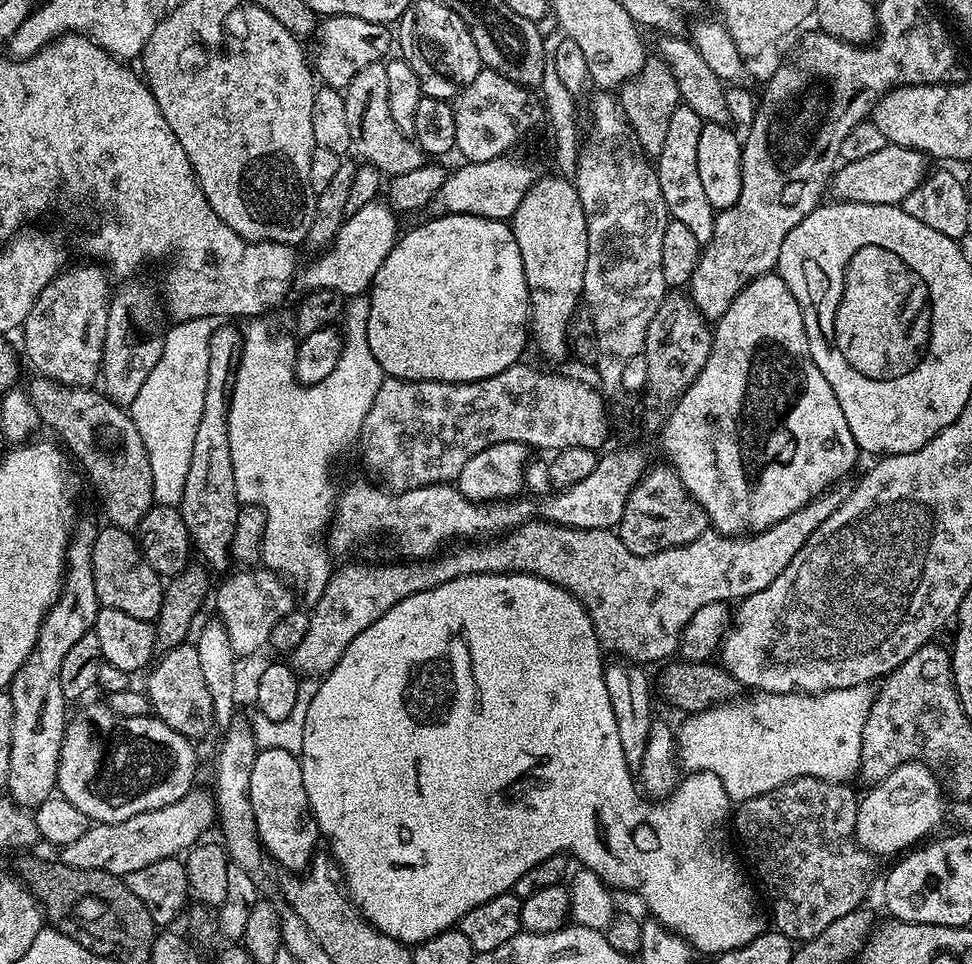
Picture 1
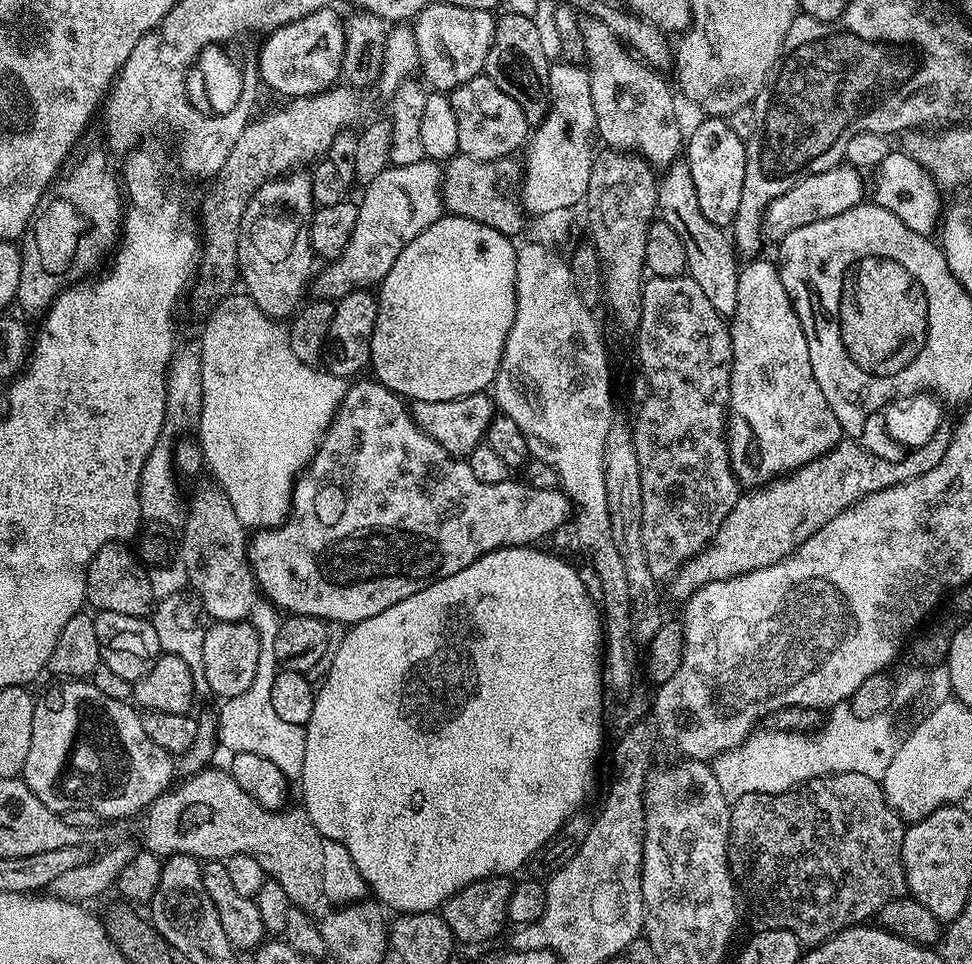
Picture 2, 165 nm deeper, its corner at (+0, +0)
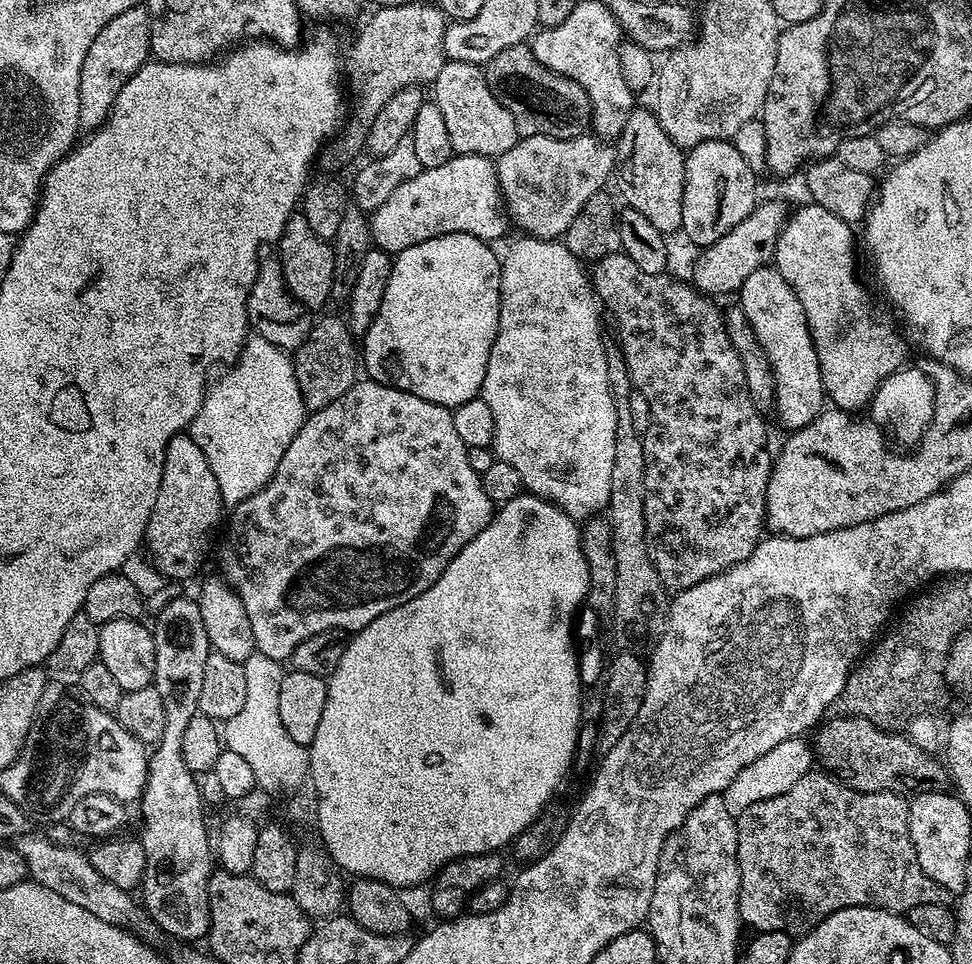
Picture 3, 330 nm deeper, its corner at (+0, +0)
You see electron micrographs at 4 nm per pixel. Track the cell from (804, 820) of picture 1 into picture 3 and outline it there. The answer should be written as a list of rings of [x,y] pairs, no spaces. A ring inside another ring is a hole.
[[[813,770],[798,778],[786,794],[754,802],[736,817],[740,919],[752,930],[785,932],[799,938],[838,910],[881,908],[907,914],[914,906],[949,903],[949,892],[918,866],[918,854],[914,842],[910,842],[909,801],[895,792],[859,792],[851,783],[839,784],[836,780],[827,771]]]

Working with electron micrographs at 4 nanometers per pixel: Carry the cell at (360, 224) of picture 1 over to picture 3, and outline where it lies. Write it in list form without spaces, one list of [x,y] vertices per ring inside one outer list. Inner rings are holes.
[[[487,156],[452,157],[442,166],[425,168],[414,178],[402,182],[376,212],[371,213],[372,243],[383,252],[397,253],[410,246],[418,246],[418,242],[426,242],[430,238],[438,238],[442,234],[470,234],[479,240],[496,242],[496,239],[510,228],[510,220],[500,199],[500,183],[496,177],[496,167]]]

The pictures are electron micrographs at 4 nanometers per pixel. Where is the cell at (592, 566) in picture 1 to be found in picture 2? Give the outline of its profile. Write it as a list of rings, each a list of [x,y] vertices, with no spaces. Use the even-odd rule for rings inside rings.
[[[941,426],[925,445],[911,449],[905,460],[883,460],[867,452],[855,439],[844,438],[814,462],[773,478],[767,481],[766,486],[745,491],[736,499],[734,510],[726,514],[712,541],[697,556],[690,557],[671,577],[673,598],[683,602],[710,582],[750,574],[786,559],[795,548],[802,546],[802,542],[818,534],[830,518],[838,518],[838,514],[854,506],[854,502],[878,490],[918,478],[926,474],[926,470],[934,470],[934,466],[938,466],[946,455],[951,437],[952,428]]]

